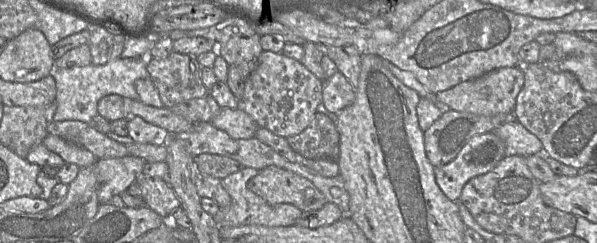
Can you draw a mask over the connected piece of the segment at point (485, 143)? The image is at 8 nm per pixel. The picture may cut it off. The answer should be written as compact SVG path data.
M486 132L473 136L449 163L435 167L436 183L451 201L460 201L464 185L473 177L492 170L504 157L505 145L495 132Z

